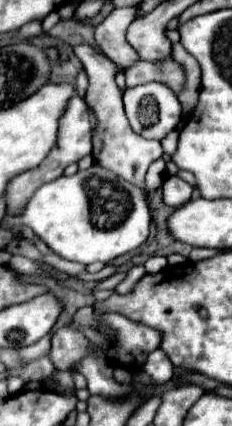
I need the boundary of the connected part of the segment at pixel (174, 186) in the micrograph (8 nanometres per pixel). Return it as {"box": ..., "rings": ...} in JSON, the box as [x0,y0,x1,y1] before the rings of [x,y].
{"box":[163,176,193,208],"rings":[[[169,176],[165,182],[163,182],[163,202],[171,208],[177,208],[177,206],[183,206],[185,202],[191,200],[191,194],[193,194],[193,186],[183,182],[181,178],[177,176]]]}

